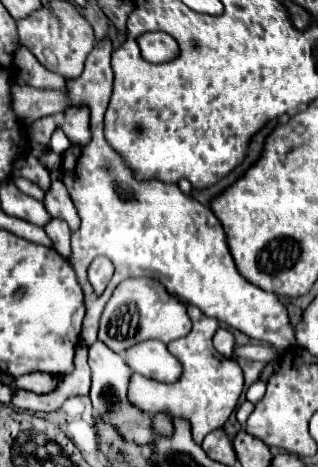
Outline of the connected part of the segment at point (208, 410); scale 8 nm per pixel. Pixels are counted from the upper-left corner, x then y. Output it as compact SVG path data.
M189 306L187 312L193 322L193 330L187 336L177 338L169 344L169 352L173 352L173 356L183 366L181 378L173 382L173 388L157 388L157 380L141 377L137 372L133 372L129 378L127 396L129 396L129 402L141 412L151 414L151 412L165 410L177 418L189 420L193 442L201 444L205 434L221 428L231 416L231 412L235 410L237 400L243 392L243 372L235 360L221 356L211 344L211 338L219 322L215 318L203 316L197 306Z

